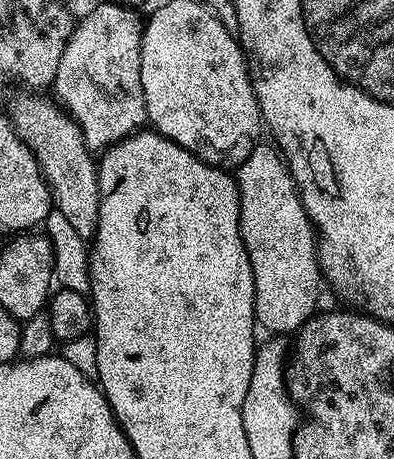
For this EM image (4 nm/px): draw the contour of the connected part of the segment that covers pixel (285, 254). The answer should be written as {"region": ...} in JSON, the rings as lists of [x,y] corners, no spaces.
{"region":[[[257,144],[236,167],[237,191],[241,197],[239,224],[255,280],[256,325],[270,330],[270,335],[288,336],[300,330],[318,309],[317,289],[323,286],[323,275],[317,262],[313,224],[297,195],[289,166],[276,145],[268,145]]]}

